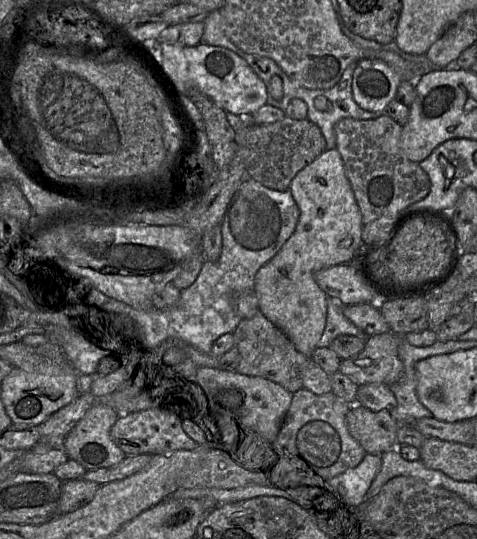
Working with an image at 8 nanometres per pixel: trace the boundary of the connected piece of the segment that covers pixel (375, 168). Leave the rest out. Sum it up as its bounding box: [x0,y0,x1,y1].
[334,114,431,244]

